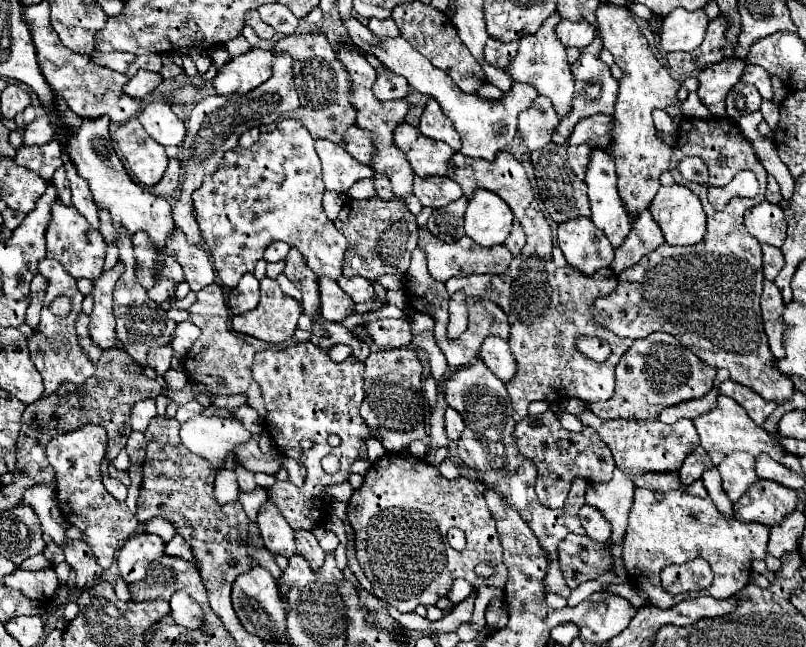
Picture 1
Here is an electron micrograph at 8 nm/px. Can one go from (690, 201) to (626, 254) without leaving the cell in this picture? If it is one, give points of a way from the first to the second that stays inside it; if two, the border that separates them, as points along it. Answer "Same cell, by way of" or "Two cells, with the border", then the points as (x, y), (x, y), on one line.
Two cells, with the border (649, 208), (649, 211), (652, 213), (653, 219), (661, 228), (662, 234), (664, 235), (666, 241), (666, 245)

